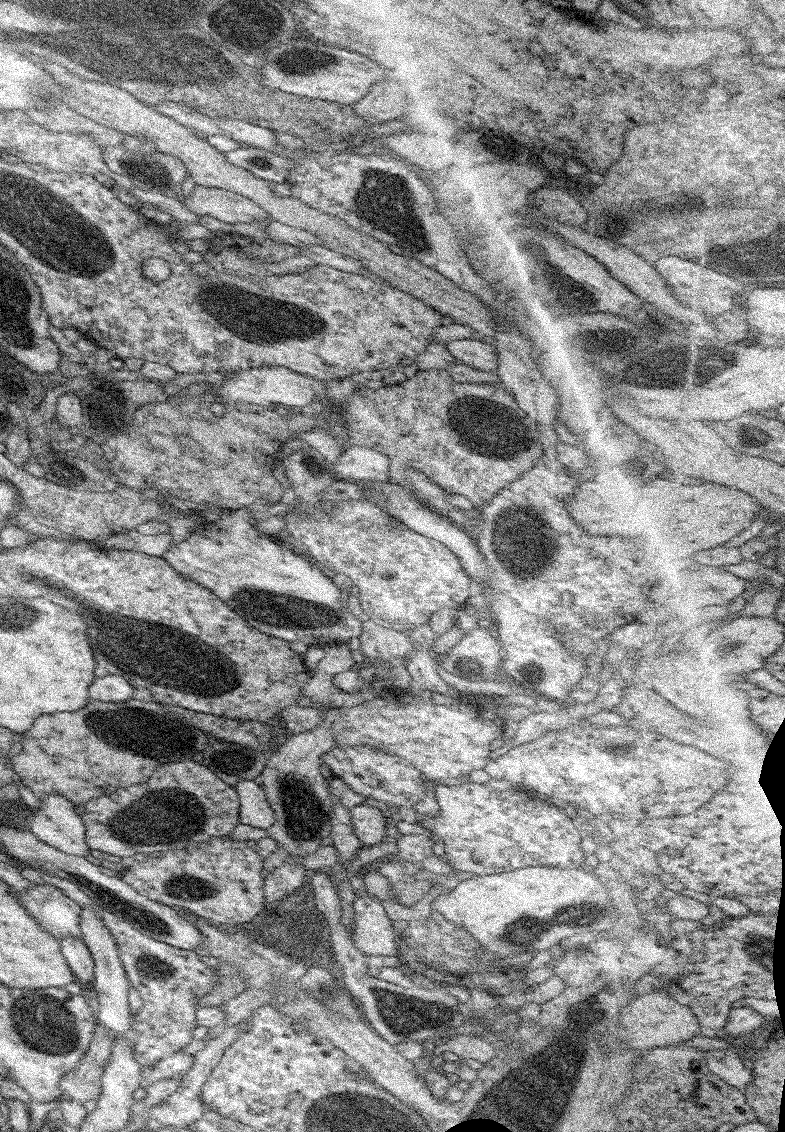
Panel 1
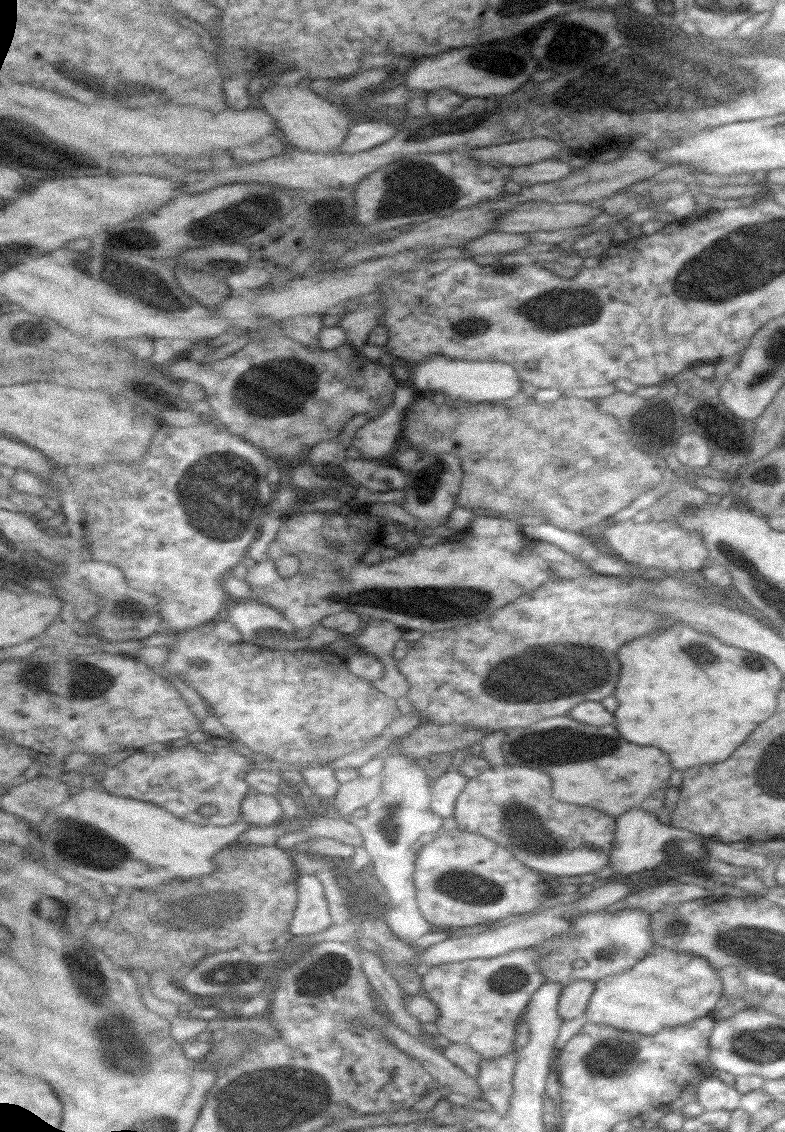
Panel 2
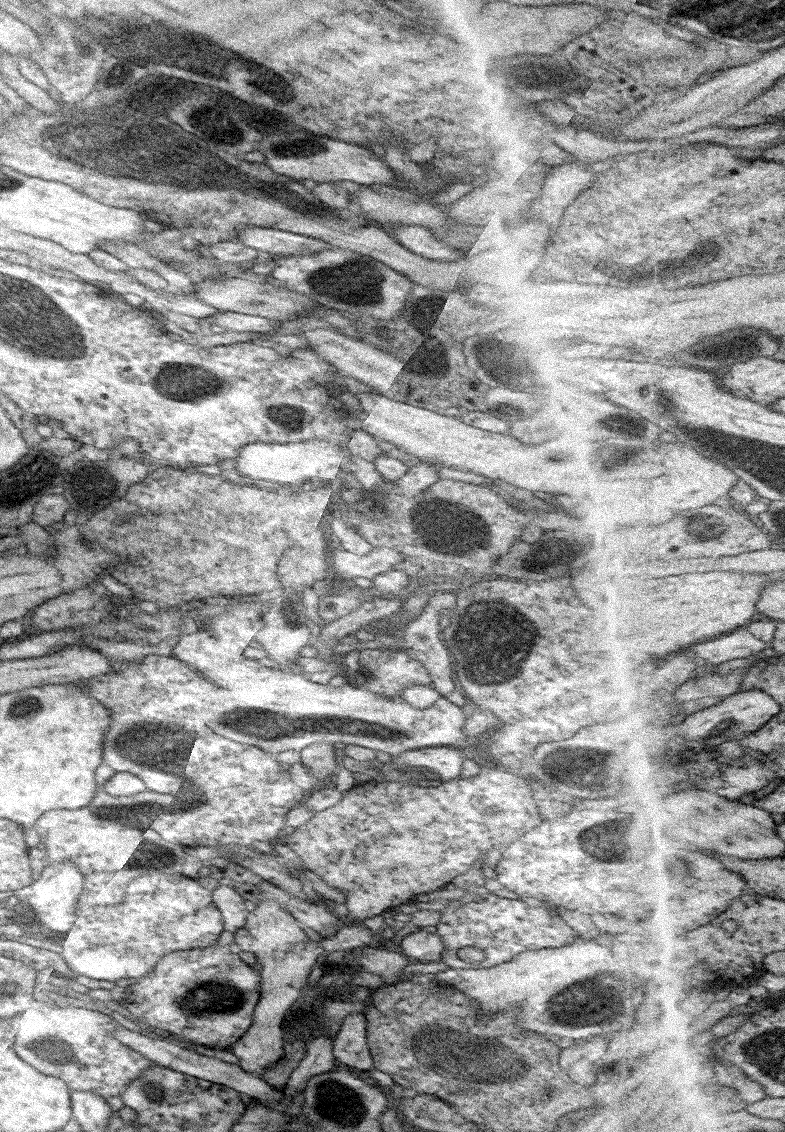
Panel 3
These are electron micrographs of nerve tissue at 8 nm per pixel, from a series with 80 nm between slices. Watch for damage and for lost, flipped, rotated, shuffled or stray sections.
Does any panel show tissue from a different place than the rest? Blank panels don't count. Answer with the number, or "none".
none

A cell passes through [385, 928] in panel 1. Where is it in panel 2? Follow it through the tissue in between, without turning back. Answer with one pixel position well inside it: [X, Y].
[313, 920]

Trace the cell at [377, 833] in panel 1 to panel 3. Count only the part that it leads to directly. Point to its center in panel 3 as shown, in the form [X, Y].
[383, 844]

